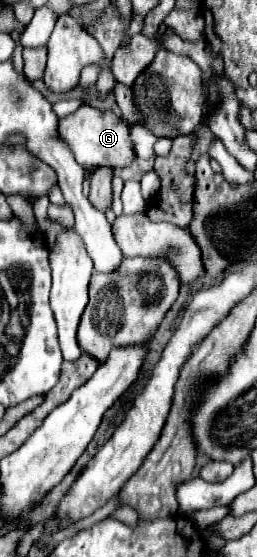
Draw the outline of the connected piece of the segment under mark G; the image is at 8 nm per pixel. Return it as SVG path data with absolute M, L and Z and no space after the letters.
M83 104L75 114L59 120L59 138L71 148L71 152L81 168L89 168L89 166L123 168L123 166L127 166L135 158L129 130L131 130L131 126L125 120L117 118L113 112L109 112L109 110L103 112L103 110L97 110L87 104Z

